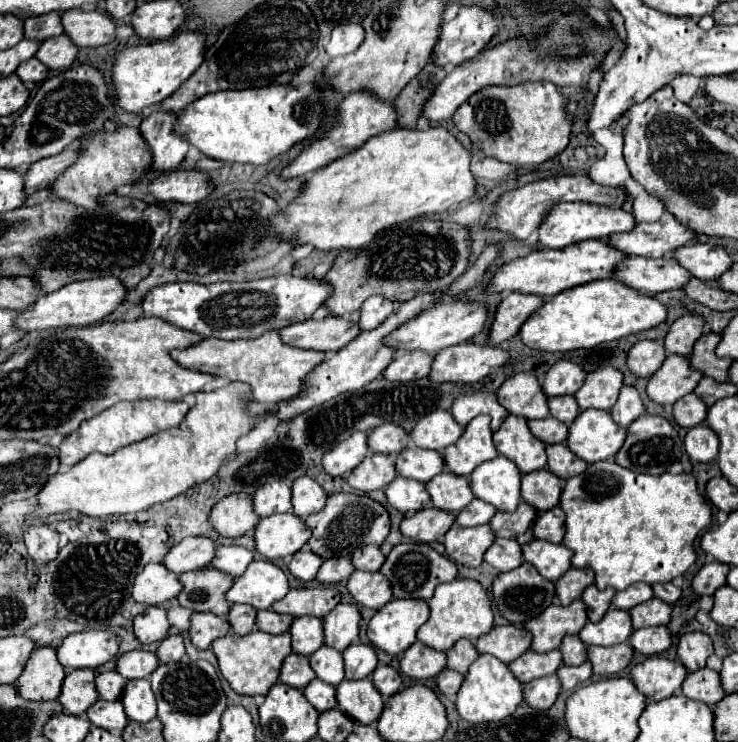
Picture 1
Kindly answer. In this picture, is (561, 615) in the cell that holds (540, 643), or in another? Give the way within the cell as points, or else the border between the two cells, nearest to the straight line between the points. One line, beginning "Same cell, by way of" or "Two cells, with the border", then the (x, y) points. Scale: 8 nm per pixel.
Same cell, by way of (542, 641), (548, 620)

